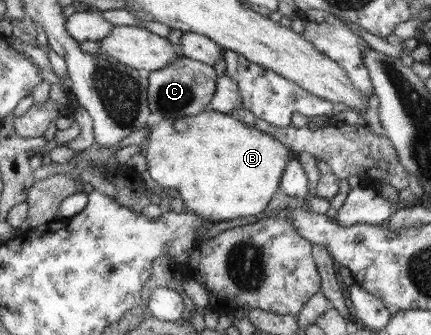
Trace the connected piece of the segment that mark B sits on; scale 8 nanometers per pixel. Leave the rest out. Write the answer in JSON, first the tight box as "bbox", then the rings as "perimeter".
{"bbox":[145,108,290,223],"perimeter":[[[212,108],[197,116],[160,120],[157,126],[151,127],[145,151],[152,180],[162,188],[178,190],[186,210],[216,223],[260,214],[270,204],[278,184],[282,184],[283,172],[290,162],[290,149],[277,137]]]}

